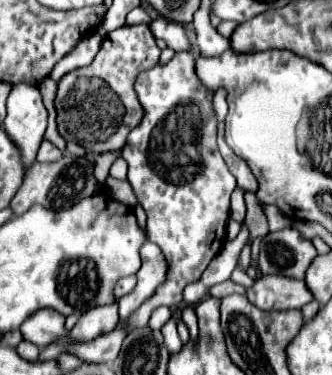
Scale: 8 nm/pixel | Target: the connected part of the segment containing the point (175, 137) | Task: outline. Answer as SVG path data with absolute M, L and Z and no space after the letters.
M176 53L164 67L156 65L140 73L134 89L144 107L144 117L140 125L130 131L128 141L122 149L122 157L128 163L128 181L136 193L136 199L148 215L148 241L156 243L164 251L170 265L166 283L128 319L132 327L144 327L152 309L160 305L172 307L182 303L182 289L190 281L200 279L202 271L224 247L226 221L230 217L230 195L236 189L236 179L228 171L216 145L218 119L212 107L214 91L204 89L204 83L200 83L200 77L194 71L194 57L190 53Z

